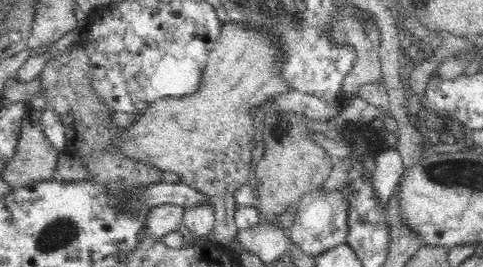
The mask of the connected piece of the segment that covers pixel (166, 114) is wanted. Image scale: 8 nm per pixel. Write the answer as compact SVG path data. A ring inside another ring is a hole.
M228 21L222 26L217 44L209 53L198 89L184 97L153 101L136 118L133 125L112 138L112 146L118 148L128 158L139 162L142 160L145 164L157 167L163 172L174 172L181 177L181 183L209 197L215 218L212 240L226 245L229 249L231 244L235 244L235 236L239 232L234 218L236 212L234 192L242 185L252 182L251 154L252 150L255 150L253 137L257 128L254 121L255 111L277 95L292 90L288 82L282 79L276 66L281 55L280 46L274 42L270 34Z

